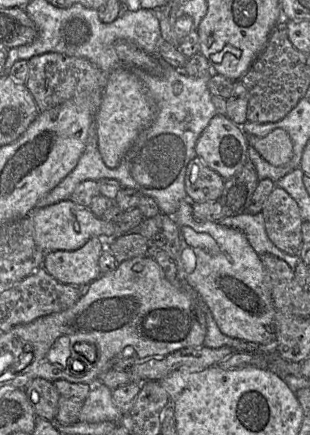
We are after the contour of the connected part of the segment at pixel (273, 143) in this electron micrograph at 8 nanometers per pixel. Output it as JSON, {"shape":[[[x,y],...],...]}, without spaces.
{"shape":[[[277,128],[253,141],[260,156],[273,166],[283,166],[292,158],[293,145],[288,133]]]}

